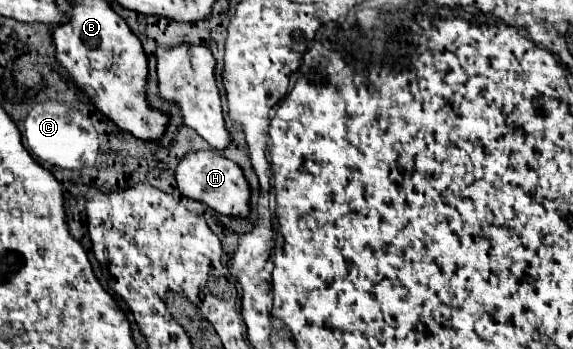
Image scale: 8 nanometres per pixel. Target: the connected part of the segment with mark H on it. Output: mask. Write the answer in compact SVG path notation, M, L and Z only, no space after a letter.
M211 150L187 152L175 170L175 178L177 178L177 188L181 194L207 204L219 214L225 214L225 216L247 216L249 214L249 208L247 208L249 186L247 186L247 180L241 168L217 152L211 152Z

